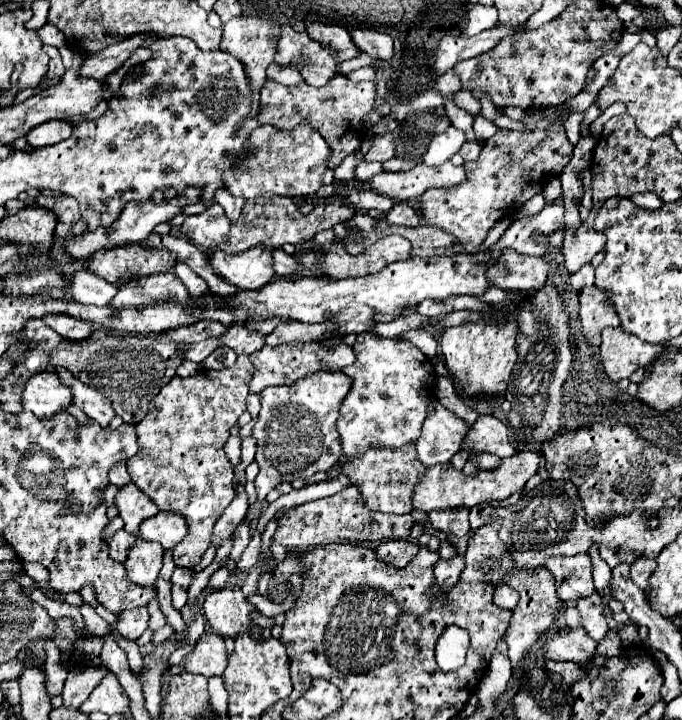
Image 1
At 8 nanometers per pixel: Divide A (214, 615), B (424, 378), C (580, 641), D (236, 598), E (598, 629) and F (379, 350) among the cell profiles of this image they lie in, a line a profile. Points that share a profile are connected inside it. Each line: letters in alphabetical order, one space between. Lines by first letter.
A D
B F
C
E

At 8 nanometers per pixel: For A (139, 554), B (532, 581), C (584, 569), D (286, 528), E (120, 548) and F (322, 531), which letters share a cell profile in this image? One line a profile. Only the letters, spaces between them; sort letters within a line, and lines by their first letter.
A
B
C
D F
E

